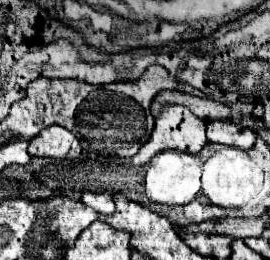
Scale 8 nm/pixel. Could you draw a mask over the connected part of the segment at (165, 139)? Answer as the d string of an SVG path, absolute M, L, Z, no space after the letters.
M168 105L160 111L150 141L132 157L132 165L146 165L156 153L168 149L196 155L206 143L206 123L184 105Z

